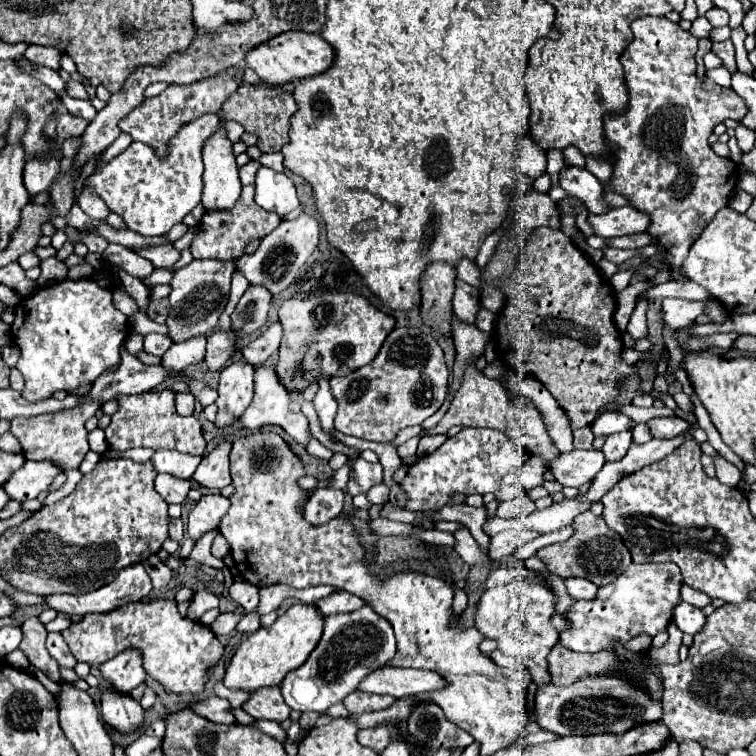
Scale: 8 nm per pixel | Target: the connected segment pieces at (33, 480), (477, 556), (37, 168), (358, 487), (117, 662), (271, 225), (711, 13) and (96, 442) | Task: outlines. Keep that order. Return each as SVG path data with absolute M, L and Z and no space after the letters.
M26 460L22 468L18 468L6 482L4 490L10 496L10 500L24 502L36 498L40 492L48 490L50 482L60 474L60 470L54 464L48 462L30 462Z
M460 526L460 530L454 534L456 538L456 552L464 558L464 562L468 562L470 566L482 566L482 564L490 564L488 554L482 554L482 550L478 548L476 540L472 538L472 534L468 532L466 526Z
M28 160L24 166L24 186L30 196L50 190L54 178L60 172L56 160Z
M364 458L348 460L350 466L350 480L346 492L350 496L356 496L360 492L368 492L374 484L382 482L382 466L380 464L370 464Z
M122 652L120 656L108 660L100 666L100 674L110 688L120 694L130 694L146 678L146 672L140 664L140 654L136 652Z
M242 186L242 194L234 208L230 210L212 210L206 212L200 220L200 228L190 244L190 252L194 260L204 260L204 258L214 258L214 260L236 260L244 254L244 248L258 238L264 238L270 234L282 218L278 214L272 214L268 210L262 210L254 202L254 186Z
M710 8L704 16L708 18L708 22L710 22L714 28L716 28L716 26L728 26L728 14L726 14L724 10L720 10L720 8Z
M96 428L94 432L88 434L88 442L90 442L90 450L94 450L98 454L104 454L108 450L108 442L106 442L104 430L100 430L100 428Z

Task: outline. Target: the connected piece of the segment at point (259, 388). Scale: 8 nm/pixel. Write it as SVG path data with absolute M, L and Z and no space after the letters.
M258 366L256 368L256 390L254 400L242 416L242 424L250 430L262 426L278 426L288 432L300 446L308 446L310 442L310 428L308 418L300 412L294 414L288 408L290 396L278 384L276 372L272 368Z

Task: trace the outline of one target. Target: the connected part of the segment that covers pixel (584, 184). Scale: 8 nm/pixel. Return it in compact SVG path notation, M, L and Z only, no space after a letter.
M562 168L560 172L560 186L574 198L582 202L588 214L604 214L612 210L608 202L604 202L604 188L602 184L586 170L586 168Z

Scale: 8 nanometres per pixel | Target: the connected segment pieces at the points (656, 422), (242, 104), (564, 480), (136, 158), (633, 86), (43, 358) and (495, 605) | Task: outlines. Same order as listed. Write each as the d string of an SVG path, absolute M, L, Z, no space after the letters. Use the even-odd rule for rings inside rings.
M672 416L672 418L652 418L648 422L650 432L654 438L672 438L678 436L682 432L686 432L690 428L690 424L684 418Z
M256 84L256 88L238 88L226 102L224 102L224 118L226 120L236 120L240 122L246 132L252 132L260 138L258 148L262 152L280 152L282 146L290 140L288 130L290 130L290 116L298 110L294 98L290 92L278 86L266 86L266 84Z
M574 450L560 454L554 462L548 464L548 468L562 486L580 488L602 470L604 462L606 460L600 450Z
M216 114L200 116L174 136L168 144L168 156L160 160L152 148L132 142L122 154L112 158L100 172L88 176L88 186L108 204L108 208L124 216L130 230L142 236L160 236L178 224L202 198L202 160L200 144L216 130Z
M638 18L632 24L634 40L622 54L622 66L624 66L624 78L628 86L628 112L624 114L610 114L604 120L606 140L616 146L614 154L614 174L608 182L610 192L618 192L630 200L634 208L650 216L650 228L648 232L652 236L658 236L658 244L668 246L662 256L670 258L672 276L676 280L684 280L676 268L680 266L680 260L688 256L688 248L692 242L702 234L702 230L712 222L716 212L724 208L734 194L736 182L738 182L738 166L714 154L714 150L708 144L708 138L716 124L724 122L726 118L732 118L740 122L748 108L744 100L732 90L718 86L708 76L698 76L698 64L696 64L696 50L698 50L698 38L694 38L690 32L682 30L678 24L670 22L668 18ZM686 210L694 210L698 214L696 228L688 228L680 222L680 214Z
M66 279L40 288L32 296L22 298L14 314L16 320L12 324L12 334L22 352L16 368L26 380L26 388L22 390L22 396L26 400L38 402L50 398L58 390L68 392L82 384L94 382L106 368L116 366L120 362L120 344L128 336L128 318L112 304L112 292L98 286L92 279Z
M536 574L532 578L520 578L506 586L486 590L478 604L476 628L484 632L486 638L496 640L500 652L514 656L516 664L528 670L536 686L546 686L550 684L546 656L550 648L558 642L558 630L550 624L554 612L556 612L554 590L542 576Z

